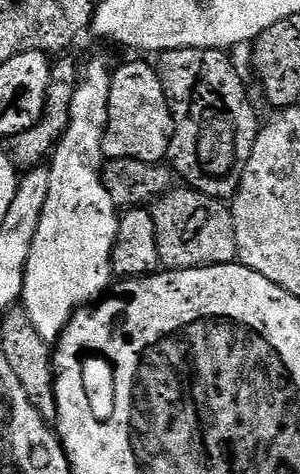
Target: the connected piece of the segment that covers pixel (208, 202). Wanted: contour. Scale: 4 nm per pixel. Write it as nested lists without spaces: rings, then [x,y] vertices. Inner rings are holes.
[[[167,189],[152,206],[159,263],[171,270],[231,265],[237,259],[238,245],[229,205],[198,190],[181,189]]]

